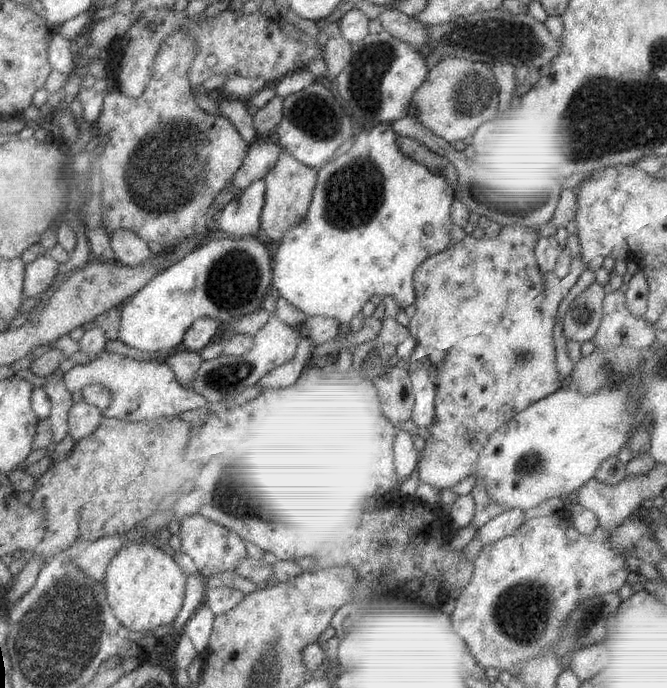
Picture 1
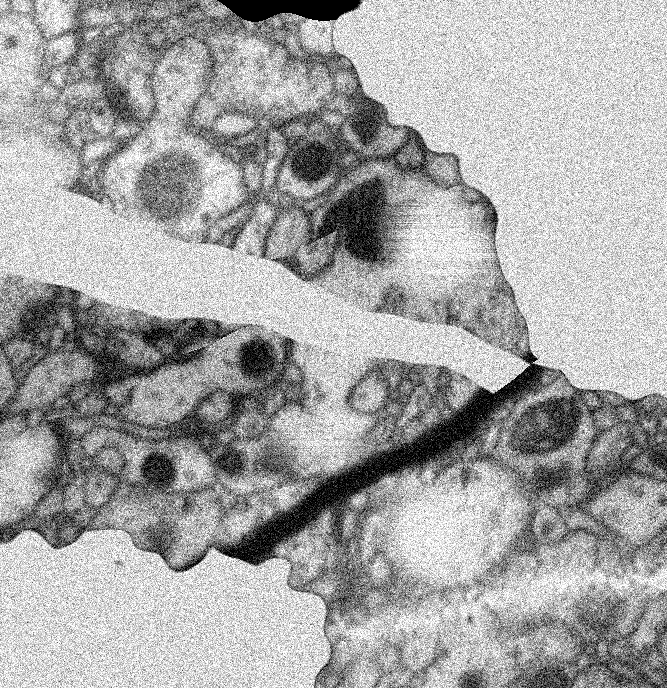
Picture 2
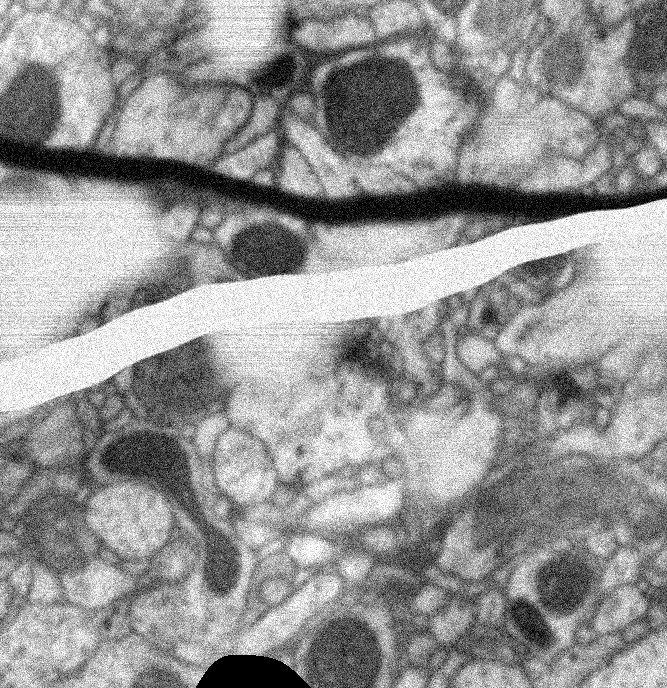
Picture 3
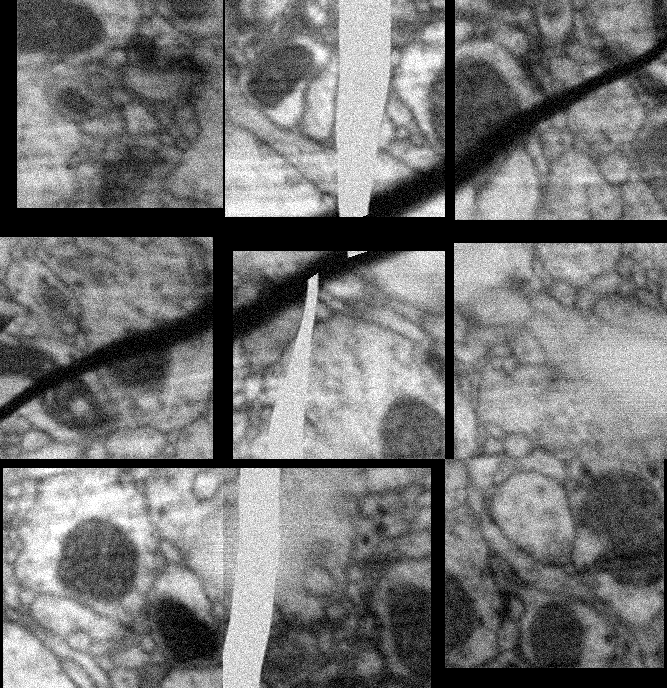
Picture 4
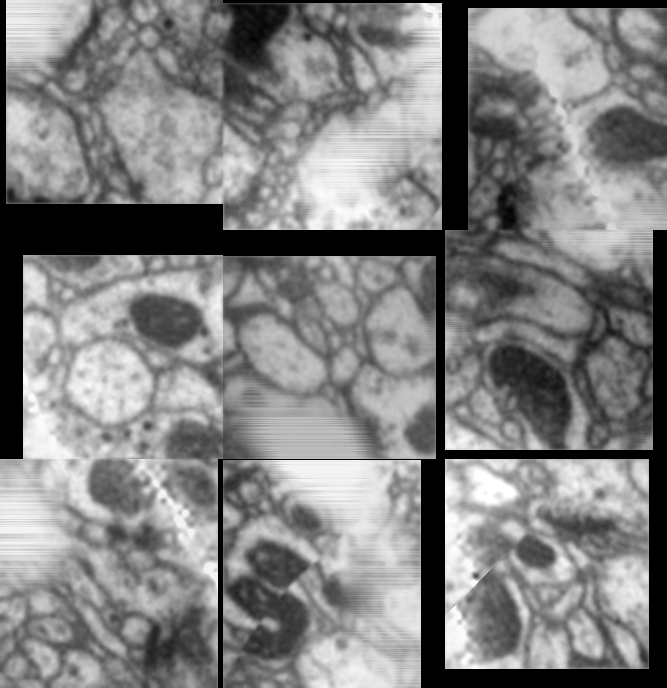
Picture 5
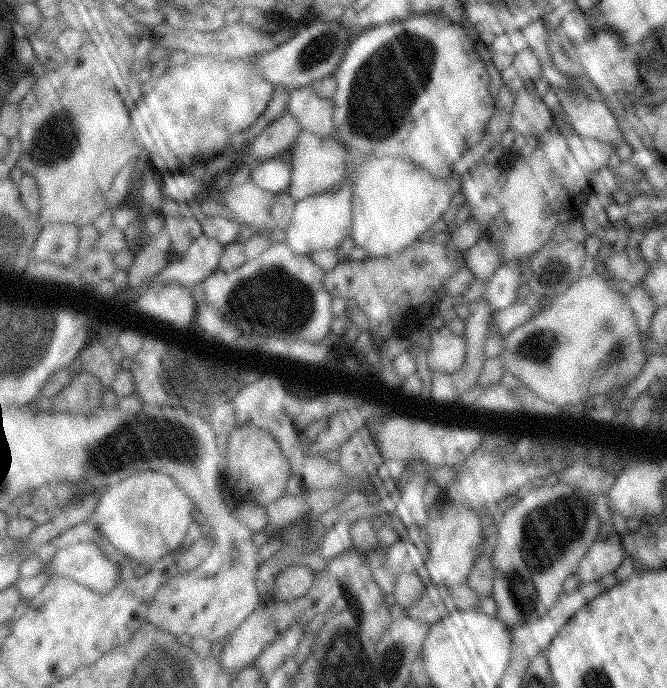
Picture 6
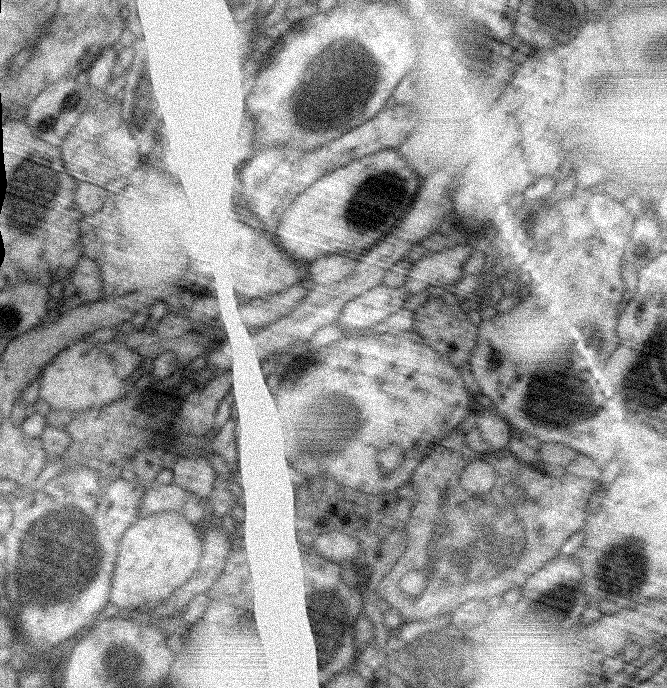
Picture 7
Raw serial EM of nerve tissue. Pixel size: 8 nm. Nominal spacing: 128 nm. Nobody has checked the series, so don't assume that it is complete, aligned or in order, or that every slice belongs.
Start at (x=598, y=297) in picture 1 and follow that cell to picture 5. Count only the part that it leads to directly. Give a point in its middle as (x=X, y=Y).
(x=305, y=513)

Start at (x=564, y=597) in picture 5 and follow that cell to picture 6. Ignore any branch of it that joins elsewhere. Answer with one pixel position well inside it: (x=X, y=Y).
(x=316, y=114)

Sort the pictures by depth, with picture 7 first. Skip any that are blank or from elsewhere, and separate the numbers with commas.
7, 4, 1, 2, 5, 6, 3

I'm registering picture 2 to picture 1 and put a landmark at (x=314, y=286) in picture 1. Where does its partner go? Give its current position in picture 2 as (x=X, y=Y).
(x=338, y=362)

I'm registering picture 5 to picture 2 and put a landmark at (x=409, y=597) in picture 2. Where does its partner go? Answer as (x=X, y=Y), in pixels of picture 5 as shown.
(x=629, y=269)

